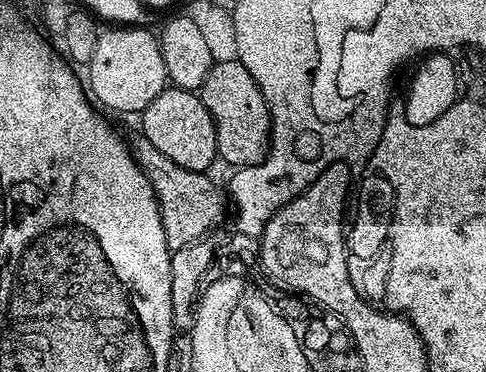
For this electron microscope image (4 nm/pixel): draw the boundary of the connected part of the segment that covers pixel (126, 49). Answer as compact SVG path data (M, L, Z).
M138 25L105 29L97 35L95 52L91 55L87 67L88 89L98 103L101 101L106 106L106 111L118 110L121 114L140 115L141 111L147 108L147 104L151 104L151 100L155 100L155 96L159 96L159 92L167 88L163 52L158 35L152 29Z

